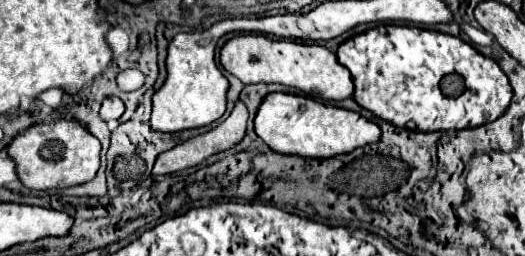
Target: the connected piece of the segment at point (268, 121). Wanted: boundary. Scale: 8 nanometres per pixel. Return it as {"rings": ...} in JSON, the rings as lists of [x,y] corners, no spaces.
{"rings":[[[272,92],[262,100],[254,118],[254,130],[274,152],[308,158],[330,158],[380,140],[378,124],[370,122],[362,114],[338,106],[328,106],[308,96],[284,92]]]}

